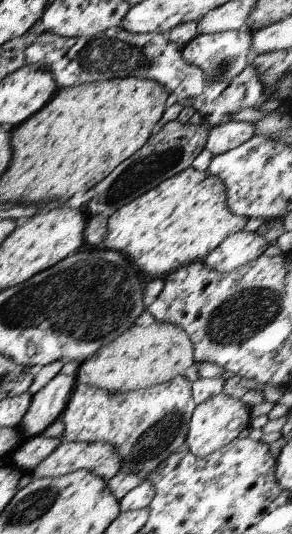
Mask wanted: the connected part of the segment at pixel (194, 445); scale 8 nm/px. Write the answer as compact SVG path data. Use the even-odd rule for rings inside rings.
M221 392L201 402L192 413L185 446L197 457L204 458L216 449L229 445L239 434L251 425L250 410L240 399Z

